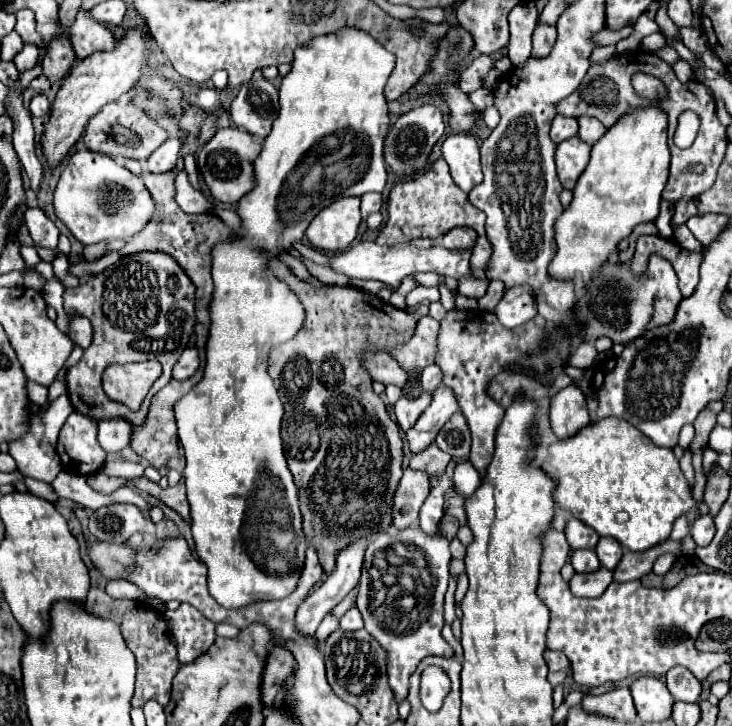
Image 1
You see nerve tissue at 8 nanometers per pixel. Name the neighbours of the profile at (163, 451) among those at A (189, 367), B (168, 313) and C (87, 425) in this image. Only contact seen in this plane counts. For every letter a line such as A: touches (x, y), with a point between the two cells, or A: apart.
A: touches (189, 376)
B: touches (150, 404)
C: apart

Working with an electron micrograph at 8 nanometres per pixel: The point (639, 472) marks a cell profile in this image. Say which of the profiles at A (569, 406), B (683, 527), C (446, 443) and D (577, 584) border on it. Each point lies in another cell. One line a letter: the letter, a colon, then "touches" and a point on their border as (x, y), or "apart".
A: touches (576, 433)
B: touches (674, 523)
C: apart
D: apart

